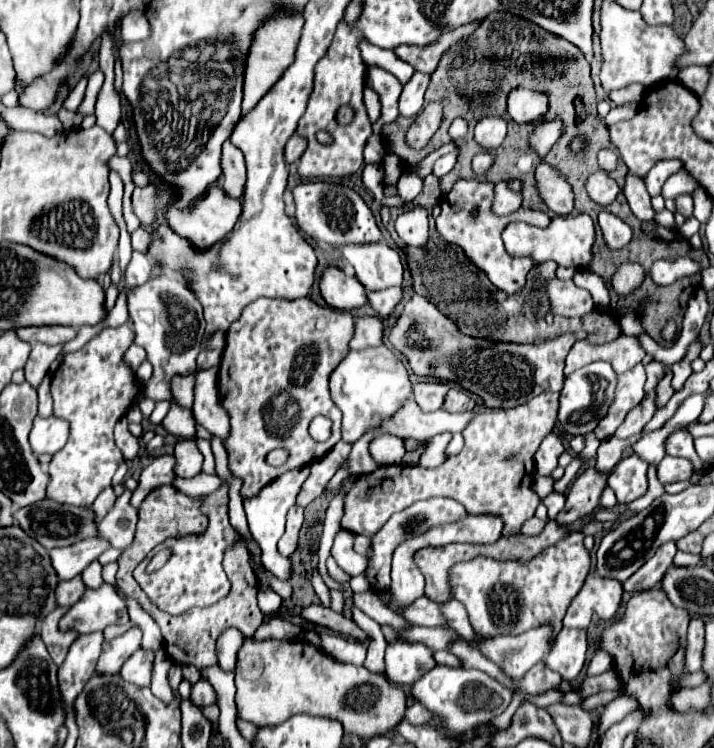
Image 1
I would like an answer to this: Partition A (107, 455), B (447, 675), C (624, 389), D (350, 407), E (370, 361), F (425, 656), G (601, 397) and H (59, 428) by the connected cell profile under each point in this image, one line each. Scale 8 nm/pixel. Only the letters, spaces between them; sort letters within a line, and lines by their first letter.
A
B
C
D E
F
G
H

